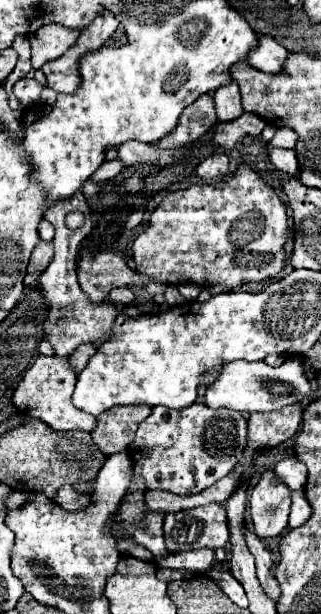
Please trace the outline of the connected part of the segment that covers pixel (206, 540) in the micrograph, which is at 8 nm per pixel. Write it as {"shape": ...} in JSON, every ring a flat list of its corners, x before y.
{"shape":[[208,504,204,508,188,508,188,512,174,512,164,520,164,540,168,552,224,548,230,542,226,508,222,504]]}

